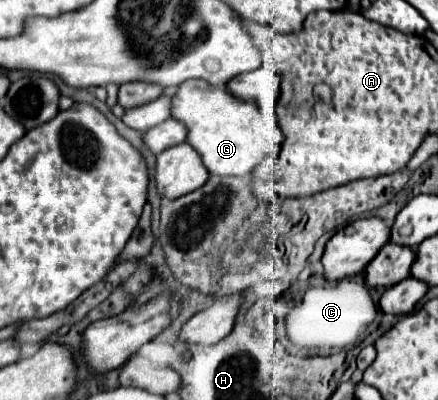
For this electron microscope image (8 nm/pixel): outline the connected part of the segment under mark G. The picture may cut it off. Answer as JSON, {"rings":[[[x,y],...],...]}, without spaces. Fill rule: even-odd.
{"rings":[[[201,79],[183,81],[177,87],[175,95],[171,97],[171,117],[187,127],[185,143],[197,149],[203,165],[211,175],[245,177],[267,153],[279,153],[279,145],[283,141],[277,117],[273,117],[265,127],[255,103],[239,101],[223,87],[211,87]]]}

